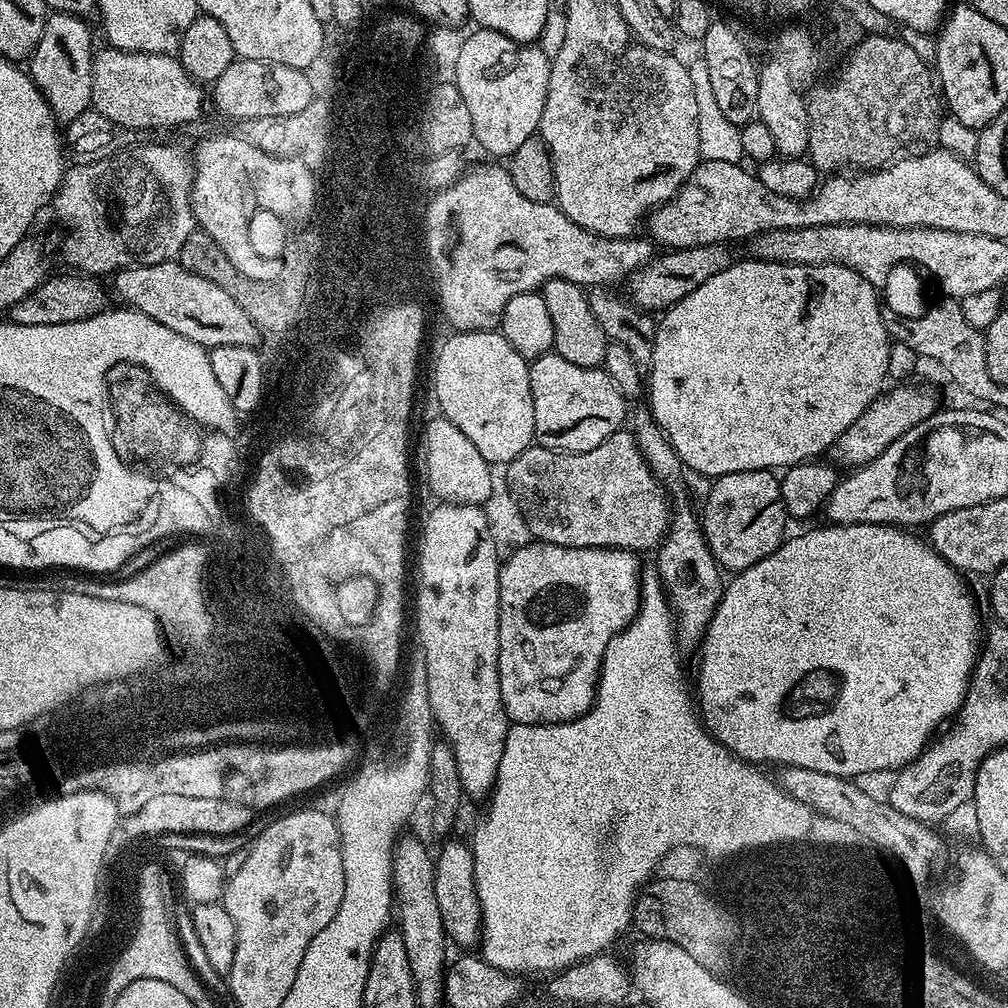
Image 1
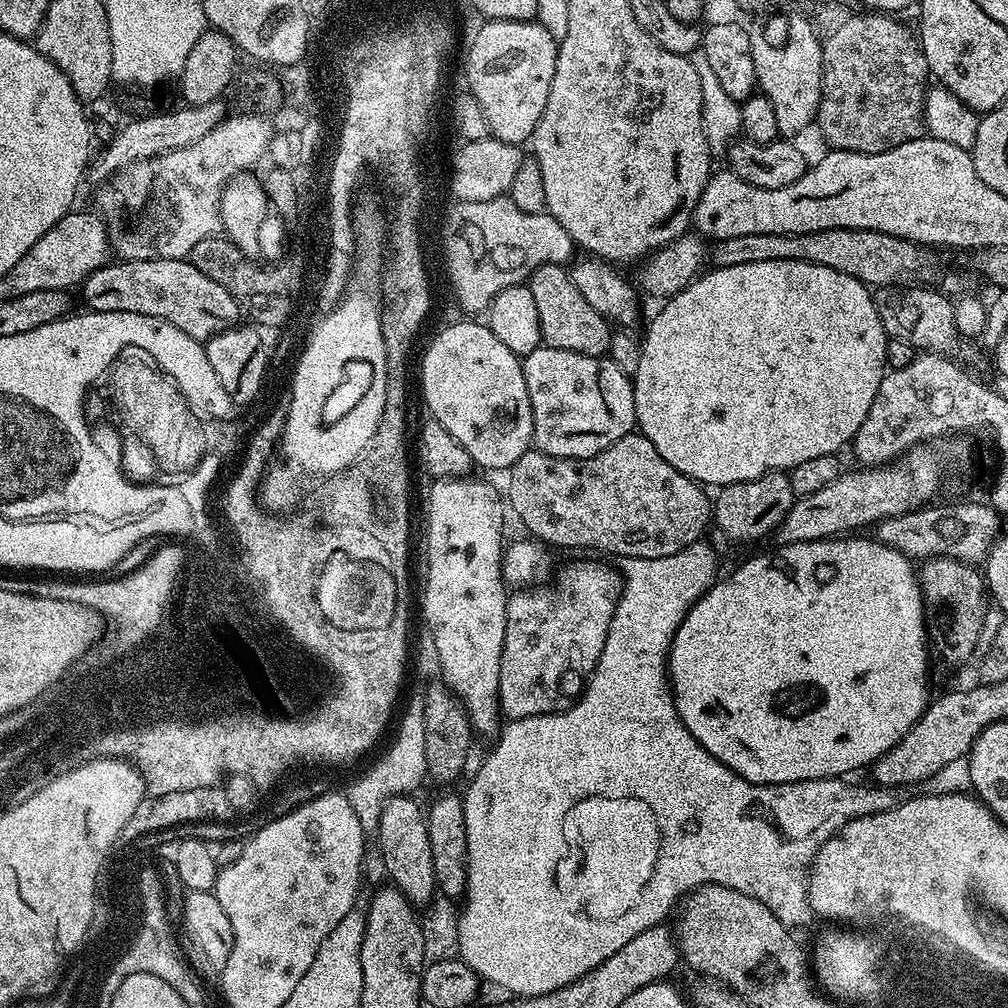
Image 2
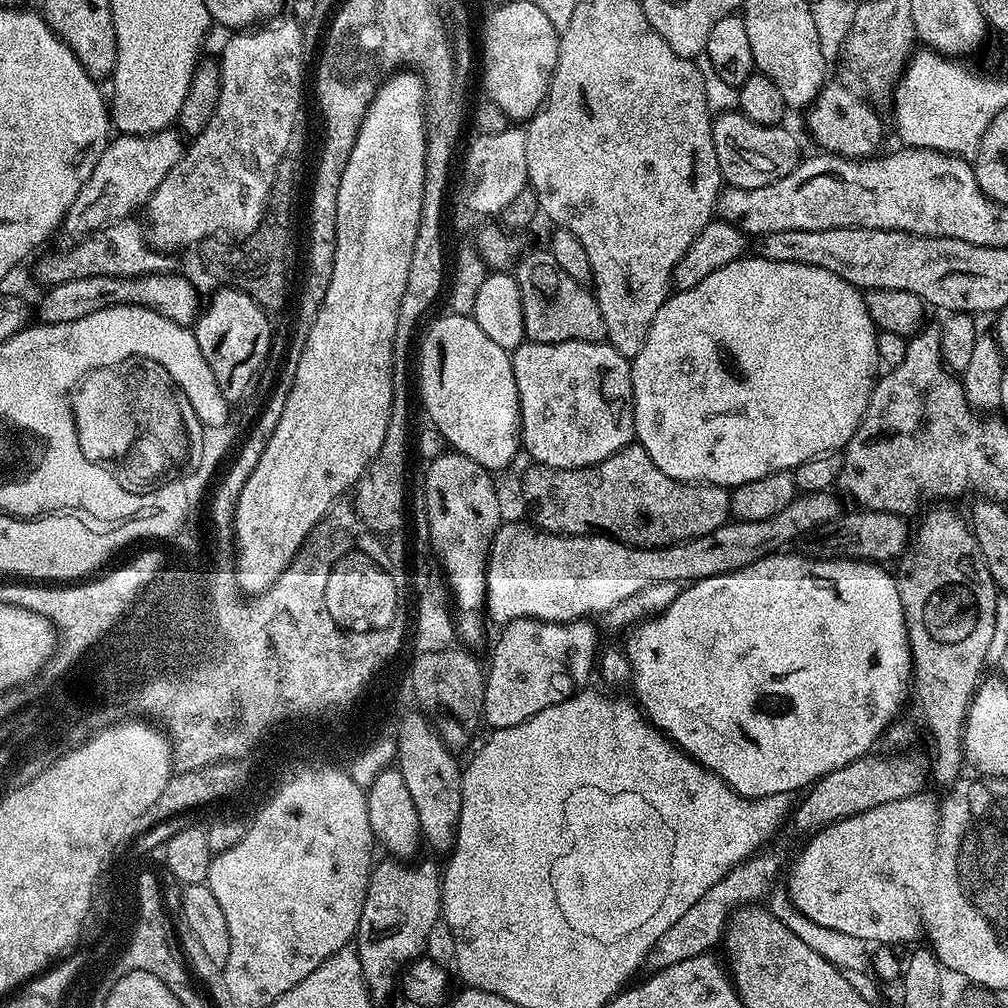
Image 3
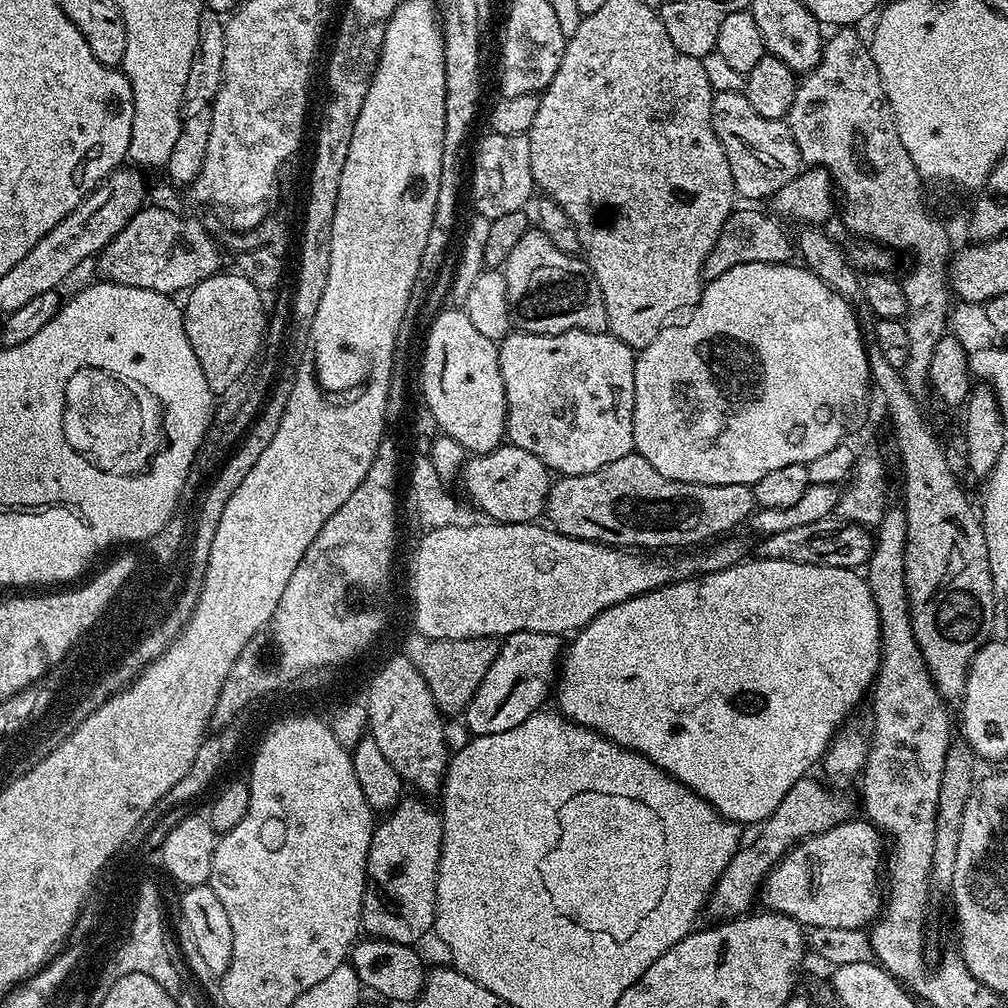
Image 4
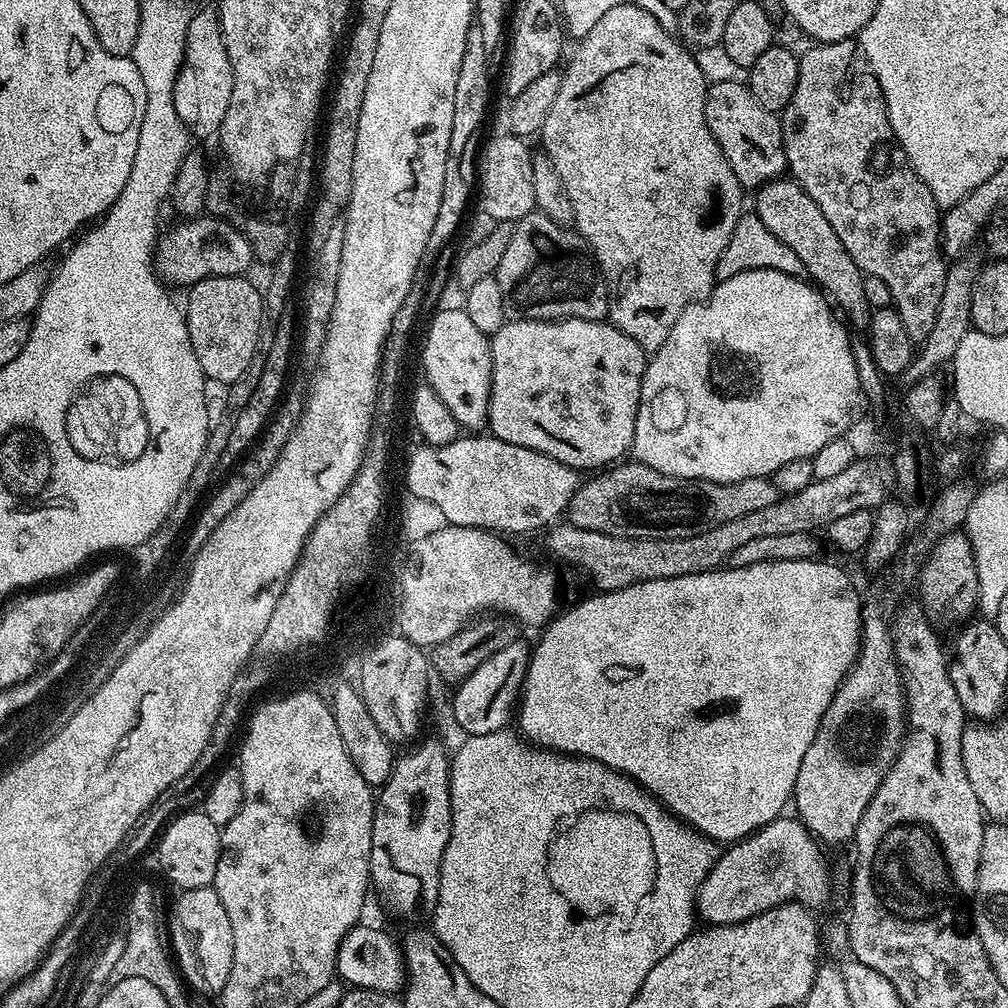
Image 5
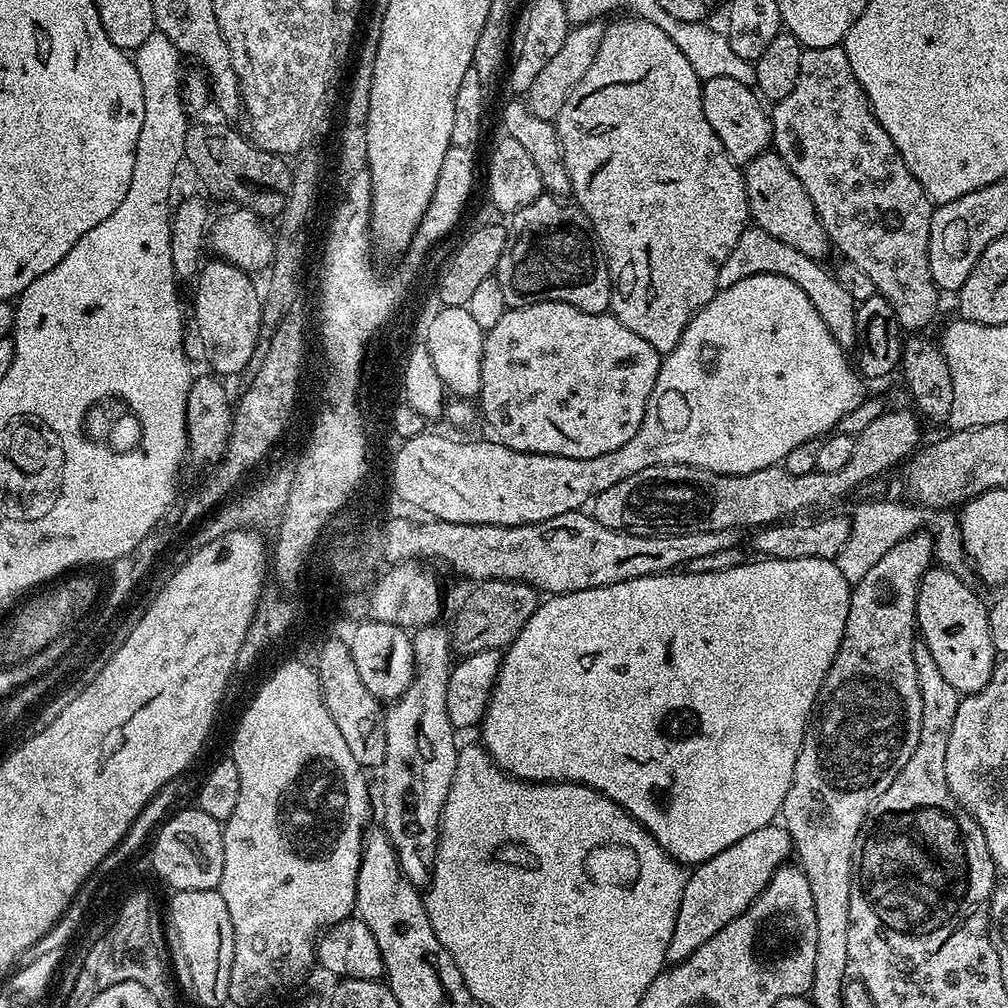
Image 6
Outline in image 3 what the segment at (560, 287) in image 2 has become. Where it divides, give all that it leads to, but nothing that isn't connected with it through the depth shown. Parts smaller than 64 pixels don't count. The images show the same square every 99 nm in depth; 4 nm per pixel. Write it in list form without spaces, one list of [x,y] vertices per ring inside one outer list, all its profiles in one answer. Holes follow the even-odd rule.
[[[527,252],[519,257],[514,268],[516,281],[522,290],[525,337],[534,344],[557,344],[571,340],[603,341],[601,301],[591,291],[588,293],[589,289],[585,285],[570,278],[570,274],[566,274],[566,270],[554,262],[551,252]]]

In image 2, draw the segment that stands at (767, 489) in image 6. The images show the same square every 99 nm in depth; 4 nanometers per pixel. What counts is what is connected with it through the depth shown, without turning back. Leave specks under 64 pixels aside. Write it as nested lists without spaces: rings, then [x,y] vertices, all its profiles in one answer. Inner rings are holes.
[[[636,430],[606,446],[606,450],[581,460],[551,456],[539,450],[526,451],[512,464],[510,475],[506,500],[511,511],[512,508],[516,511],[517,518],[533,532],[529,533],[537,541],[553,549],[597,548],[629,560],[666,558],[697,543],[714,520],[714,504],[704,493],[707,491],[686,474],[674,470],[654,450],[654,442]]]

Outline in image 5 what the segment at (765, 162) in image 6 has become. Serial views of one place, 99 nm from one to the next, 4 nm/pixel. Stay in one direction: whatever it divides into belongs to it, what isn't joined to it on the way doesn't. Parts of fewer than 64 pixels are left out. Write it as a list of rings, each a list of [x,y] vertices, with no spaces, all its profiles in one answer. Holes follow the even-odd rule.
[[[773,178],[763,183],[755,196],[754,215],[762,218],[762,226],[766,226],[766,230],[770,230],[774,238],[786,242],[786,246],[790,246],[794,254],[802,258],[805,273],[837,305],[840,303],[844,307],[845,314],[852,319],[853,329],[867,329],[870,309],[864,297],[865,275],[854,262],[854,258],[846,254],[846,246],[842,246],[838,234],[834,234],[834,226],[826,222],[826,214],[822,214],[818,202],[814,202],[814,198],[810,198],[810,194],[806,194],[806,190],[791,178]]]

